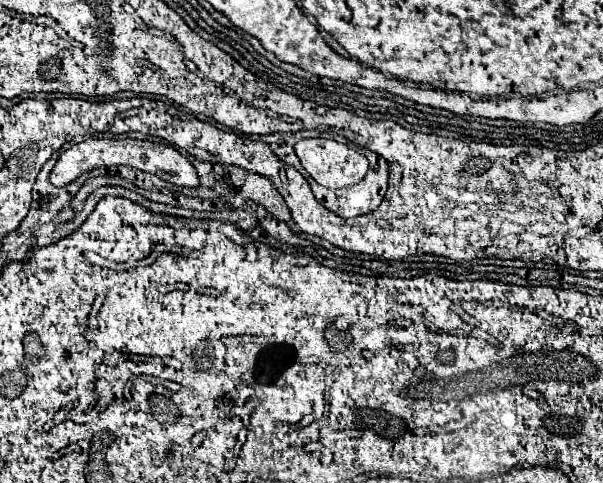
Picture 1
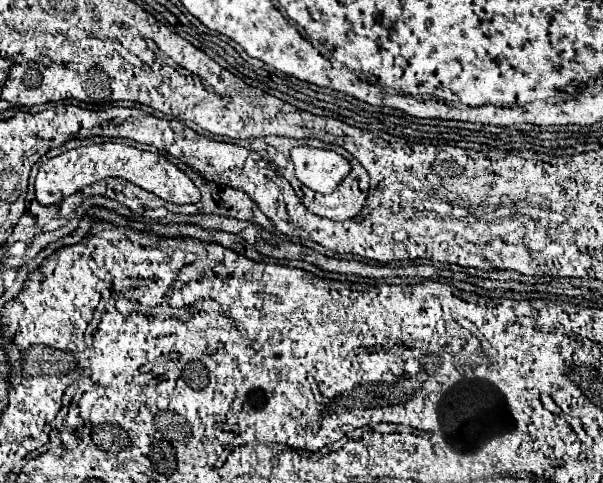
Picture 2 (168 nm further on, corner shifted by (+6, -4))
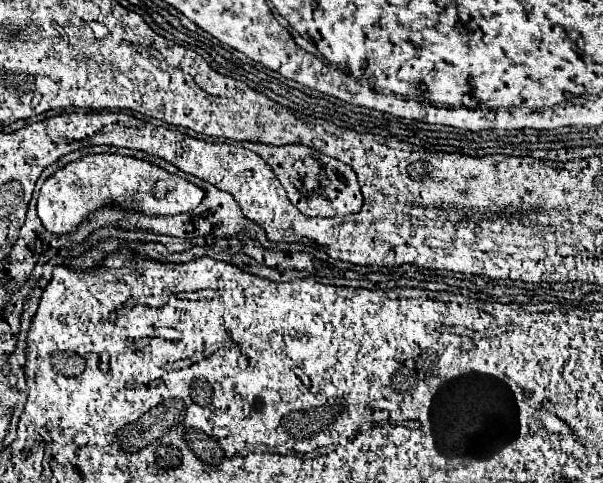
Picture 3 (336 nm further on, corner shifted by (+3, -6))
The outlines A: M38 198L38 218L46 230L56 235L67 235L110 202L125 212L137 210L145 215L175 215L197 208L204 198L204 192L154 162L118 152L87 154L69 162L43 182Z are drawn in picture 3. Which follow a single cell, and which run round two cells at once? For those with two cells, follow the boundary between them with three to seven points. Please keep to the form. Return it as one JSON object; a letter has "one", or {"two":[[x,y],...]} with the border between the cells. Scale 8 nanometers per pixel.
{"A":"one"}

